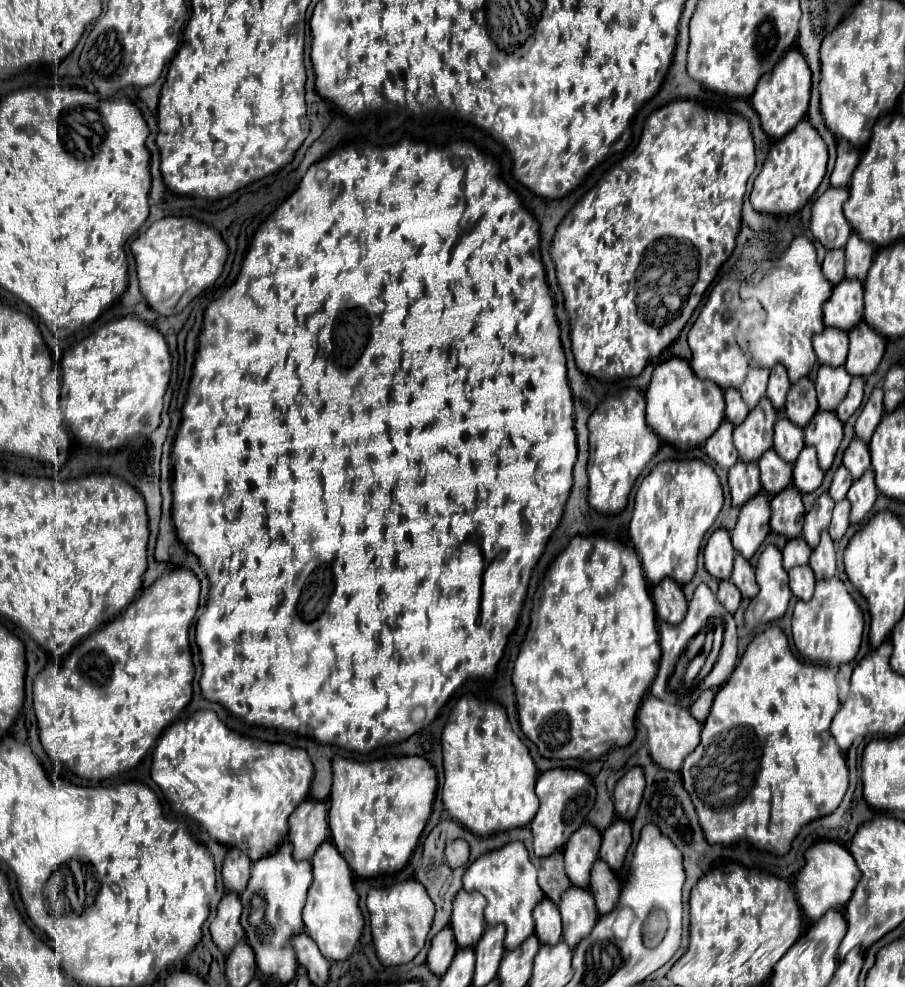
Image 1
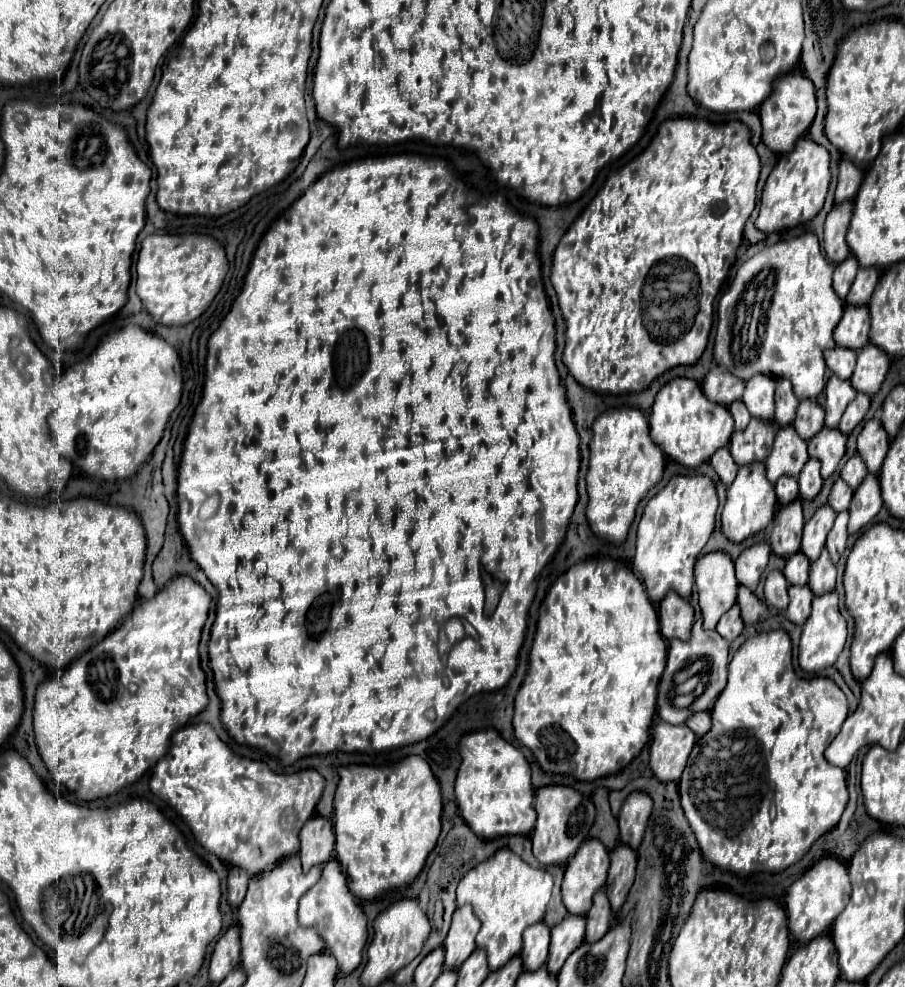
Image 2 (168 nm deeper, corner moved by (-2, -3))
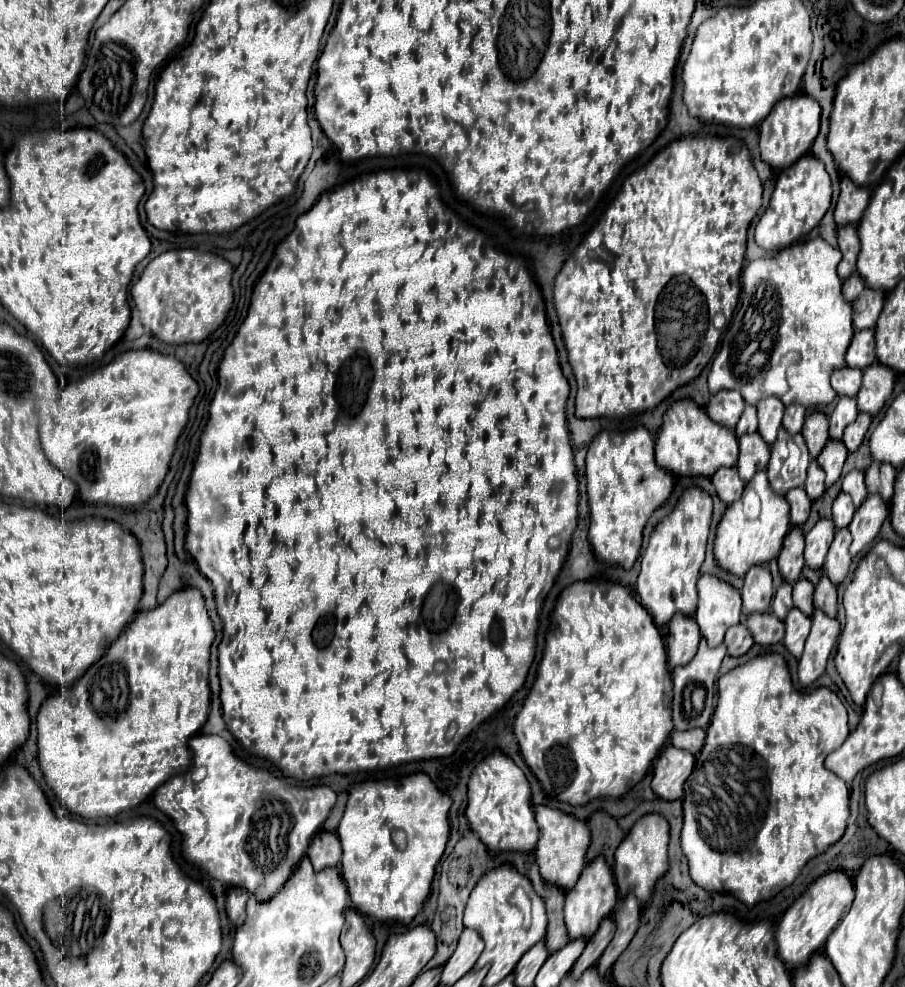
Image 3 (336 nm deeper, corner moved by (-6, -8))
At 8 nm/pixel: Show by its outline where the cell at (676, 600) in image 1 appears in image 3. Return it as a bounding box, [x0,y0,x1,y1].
[666,614,702,666]

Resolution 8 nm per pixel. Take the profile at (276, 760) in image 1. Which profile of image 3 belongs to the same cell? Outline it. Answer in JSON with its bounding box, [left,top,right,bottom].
[154,734,336,900]

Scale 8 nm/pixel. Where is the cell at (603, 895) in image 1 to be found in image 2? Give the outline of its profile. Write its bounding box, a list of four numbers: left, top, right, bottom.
[584,891,612,943]

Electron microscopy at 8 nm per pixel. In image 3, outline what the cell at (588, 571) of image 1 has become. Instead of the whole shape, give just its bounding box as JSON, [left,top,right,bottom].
[512,580,672,806]

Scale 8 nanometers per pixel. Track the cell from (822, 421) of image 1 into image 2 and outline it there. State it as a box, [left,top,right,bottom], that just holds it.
[808,427,846,479]

